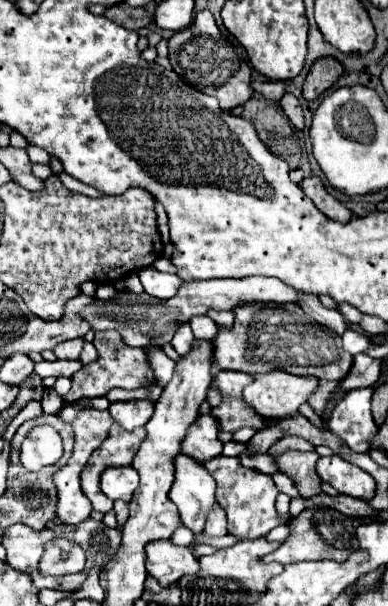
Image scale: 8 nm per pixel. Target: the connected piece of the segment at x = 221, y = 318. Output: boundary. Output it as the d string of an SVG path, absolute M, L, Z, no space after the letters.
M210 309L206 313L210 319L214 319L218 323L218 327L230 327L234 323L234 315L232 311L216 311L216 309Z

